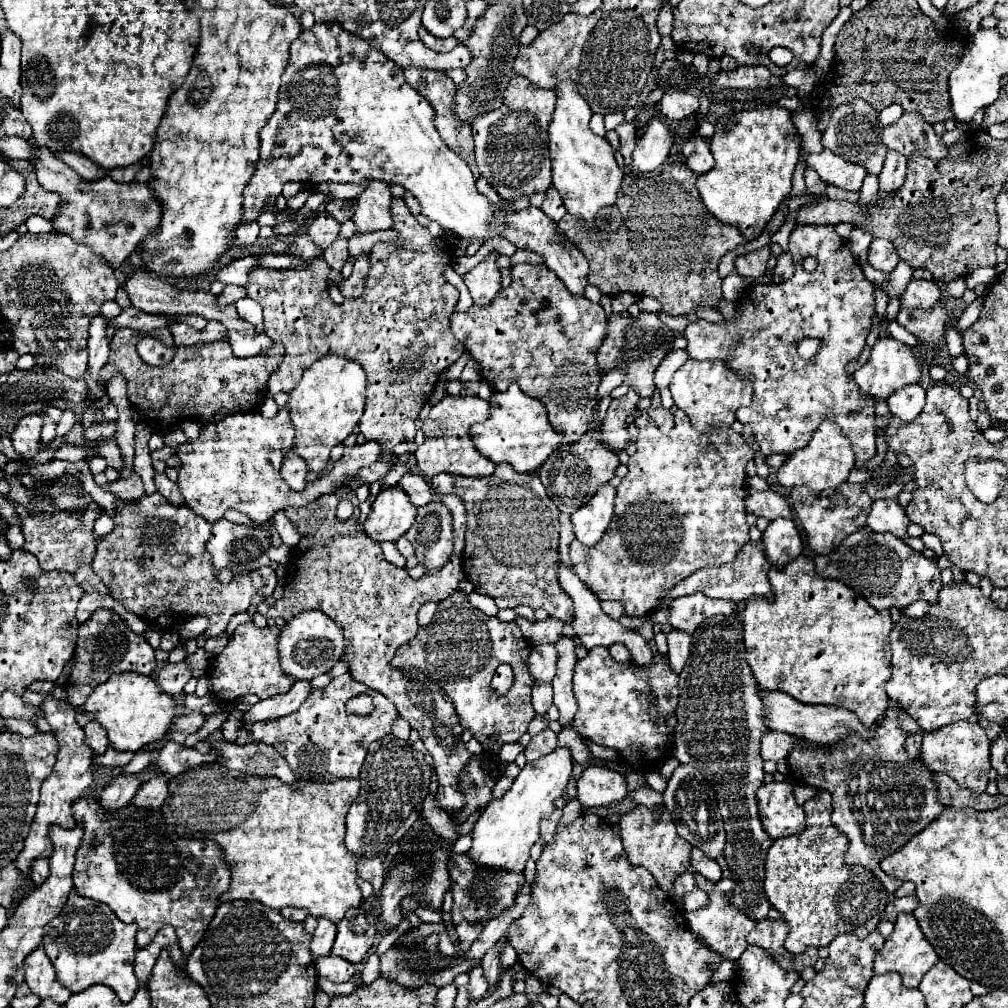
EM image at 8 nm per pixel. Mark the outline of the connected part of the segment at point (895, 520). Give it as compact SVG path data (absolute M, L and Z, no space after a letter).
M891 497L891 499L877 499L873 501L873 507L871 507L871 513L867 517L867 525L877 531L877 533L893 533L901 539L907 541L909 547L917 549L917 551L923 551L925 549L925 543L921 539L915 539L915 537L909 537L907 535L907 527L909 527L909 519L907 515L903 517L903 507L899 505L897 497Z

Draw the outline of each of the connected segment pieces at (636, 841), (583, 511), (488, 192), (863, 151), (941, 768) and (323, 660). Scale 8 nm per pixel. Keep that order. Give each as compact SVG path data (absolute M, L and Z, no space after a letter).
M639 805L621 817L619 827L621 827L621 839L623 839L625 853L629 857L629 863L637 867L645 867L657 879L657 885L663 891L671 893L675 879L681 873L691 871L691 843L687 843L677 835L677 829L671 823L669 811L665 807L659 807L659 813L661 813L661 821L655 821L653 811Z
M605 483L603 487L597 489L597 493L587 505L583 505L571 515L575 537L581 543L593 545L603 537L613 515L613 501L615 501L615 487Z
M479 177L479 179L477 179L476 187L477 191L479 191L481 195L485 195L491 203L495 203L495 205L499 205L499 203L501 203L501 197L497 195L497 191L495 191L495 189L493 189L493 187L483 179L483 177Z
M853 99L849 103L843 103L831 113L827 129L823 131L823 147L841 155L849 163L859 163L867 169L867 173L879 175L883 169L883 161L887 155L887 147L881 141L881 129L877 111L865 103L863 99Z
M959 721L937 731L925 733L923 747L921 747L921 761L933 773L945 773L953 777L961 787L971 789L973 793L983 793L987 787L987 773L991 769L989 763L989 739L985 731L971 721Z
M305 611L285 623L279 635L277 651L285 675L293 677L295 681L311 681L313 677L327 673L341 659L343 635L339 631L339 625L321 611Z

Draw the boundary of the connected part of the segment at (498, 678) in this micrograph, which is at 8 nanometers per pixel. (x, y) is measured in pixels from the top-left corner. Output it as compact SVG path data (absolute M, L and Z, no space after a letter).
M499 665L497 671L495 671L495 679L493 679L493 691L499 693L499 695L503 695L503 693L509 691L511 683L513 683L513 671L511 671L511 667Z

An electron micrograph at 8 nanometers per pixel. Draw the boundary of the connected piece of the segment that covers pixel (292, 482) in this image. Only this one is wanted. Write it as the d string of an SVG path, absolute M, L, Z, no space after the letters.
M287 453L281 465L281 477L287 481L287 485L295 491L305 489L305 477L307 477L307 465L297 453Z

